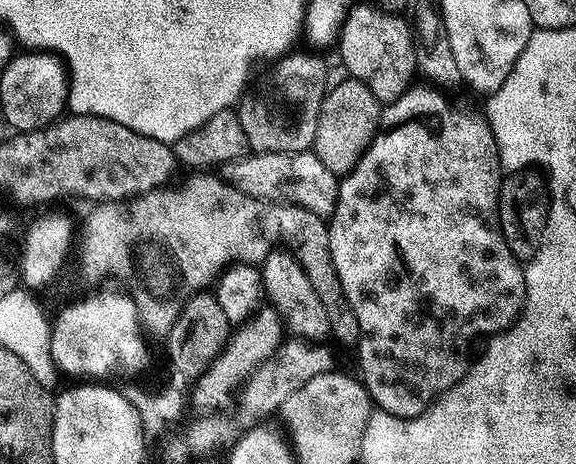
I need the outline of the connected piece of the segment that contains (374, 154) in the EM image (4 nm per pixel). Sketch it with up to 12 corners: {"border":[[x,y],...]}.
{"border":[[382,108],[327,224],[398,419],[527,299],[482,114]]}

